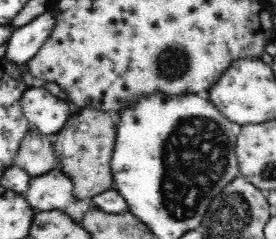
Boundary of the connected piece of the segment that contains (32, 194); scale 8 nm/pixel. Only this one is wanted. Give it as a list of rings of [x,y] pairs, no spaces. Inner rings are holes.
[[[58,169],[45,175],[32,177],[29,189],[24,193],[33,210],[63,210],[73,220],[81,220],[91,210],[89,200],[77,200],[73,196],[73,182]]]

